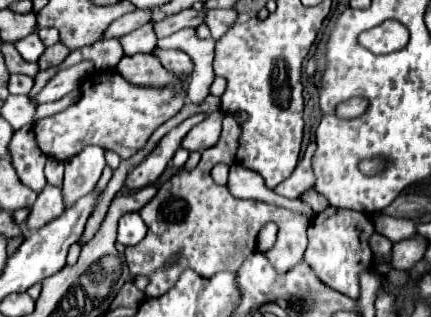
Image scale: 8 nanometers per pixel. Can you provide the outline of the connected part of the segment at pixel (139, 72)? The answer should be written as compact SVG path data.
M134 54L134 56L122 56L122 60L116 64L116 70L122 74L124 80L138 84L138 86L168 86L174 84L174 80L182 80L186 76L176 76L160 68L158 60L148 54Z

